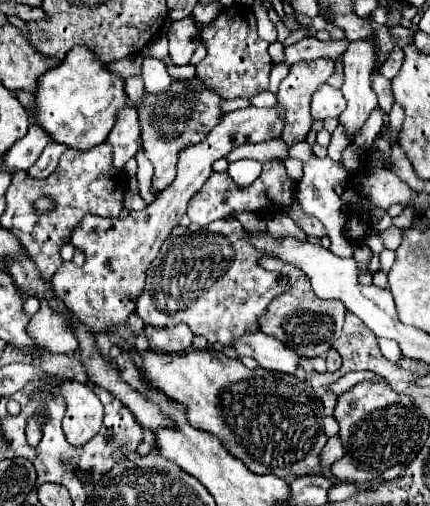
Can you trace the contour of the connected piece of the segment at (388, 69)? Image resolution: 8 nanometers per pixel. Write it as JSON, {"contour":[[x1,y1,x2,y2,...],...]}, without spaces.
{"contour":[[395,48,395,50,391,52,389,60,387,60,385,64,381,64,381,70,379,70,379,72,381,72,385,78,393,80,393,78,397,76,397,72,401,70,401,62,403,62,403,50]]}

